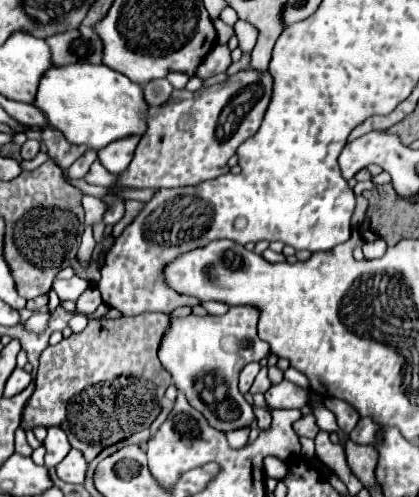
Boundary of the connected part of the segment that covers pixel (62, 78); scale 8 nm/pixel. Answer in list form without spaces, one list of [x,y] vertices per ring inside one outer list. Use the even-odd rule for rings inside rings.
[[[67,64],[51,68],[41,78],[35,106],[41,108],[47,124],[61,130],[71,144],[85,144],[91,150],[101,150],[109,142],[125,136],[143,136],[149,110],[143,100],[143,88],[127,76],[109,70],[105,64]]]

